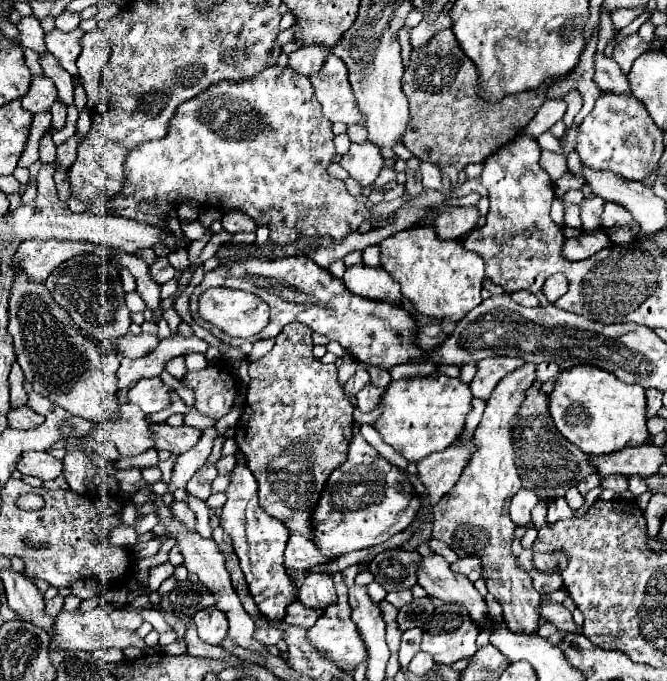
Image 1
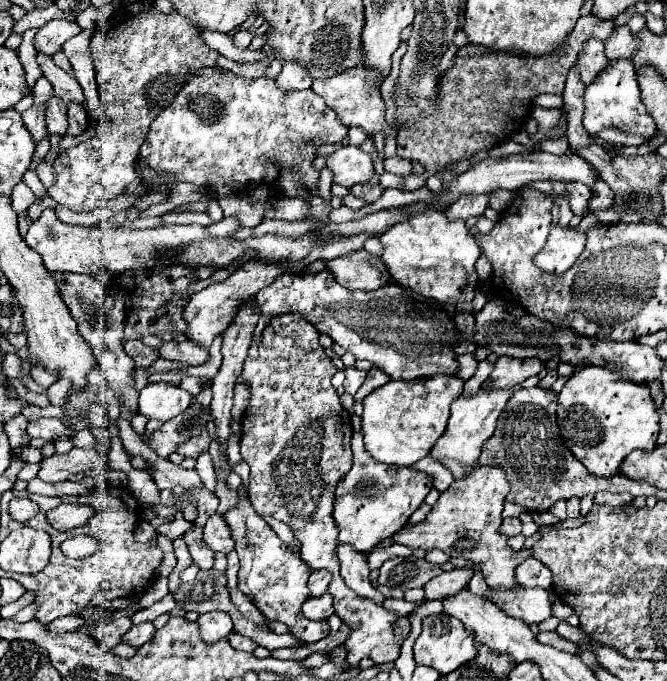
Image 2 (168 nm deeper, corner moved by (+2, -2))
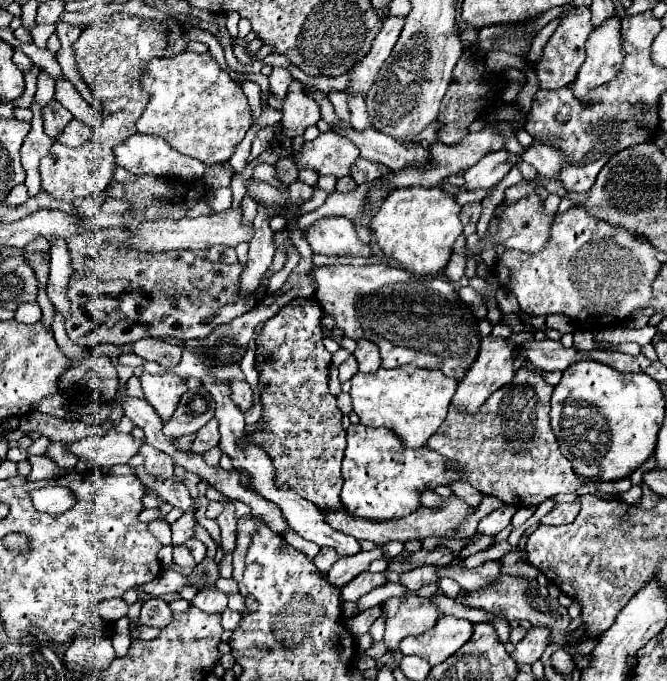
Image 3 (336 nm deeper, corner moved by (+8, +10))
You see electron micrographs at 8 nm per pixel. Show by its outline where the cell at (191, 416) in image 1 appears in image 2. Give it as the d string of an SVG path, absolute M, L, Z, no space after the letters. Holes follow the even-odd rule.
M230 434L228 438L228 460L230 464L236 464L240 460L240 448L238 448L238 434Z

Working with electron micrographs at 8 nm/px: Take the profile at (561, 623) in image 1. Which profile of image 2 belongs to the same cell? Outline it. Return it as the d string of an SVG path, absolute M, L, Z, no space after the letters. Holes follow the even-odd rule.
M518 588L518 590L490 590L490 600L504 608L514 618L524 620L526 624L540 624L552 616L550 594L544 588Z

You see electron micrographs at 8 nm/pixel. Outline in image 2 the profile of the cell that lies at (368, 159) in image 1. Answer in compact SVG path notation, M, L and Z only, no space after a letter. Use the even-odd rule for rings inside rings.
M358 146L338 148L334 154L328 156L326 166L334 172L334 182L346 188L366 184L374 176L372 156L362 152Z

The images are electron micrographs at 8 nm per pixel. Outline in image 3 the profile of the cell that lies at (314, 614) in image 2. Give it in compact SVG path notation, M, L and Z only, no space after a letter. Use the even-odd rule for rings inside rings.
M376 546L376 548L370 550L370 552L360 550L360 552L354 554L354 556L340 558L340 560L332 566L332 570L326 574L326 580L328 580L330 584L342 588L346 582L350 582L352 578L356 578L360 572L368 570L370 562L374 562L374 560L378 560L378 558L384 558L382 546Z

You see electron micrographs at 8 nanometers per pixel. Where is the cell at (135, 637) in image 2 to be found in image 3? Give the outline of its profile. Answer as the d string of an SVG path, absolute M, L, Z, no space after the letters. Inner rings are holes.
M152 598L142 606L140 612L140 624L146 626L156 626L156 628L164 628L166 624L170 624L172 620L172 610L168 606L166 600L162 598Z

